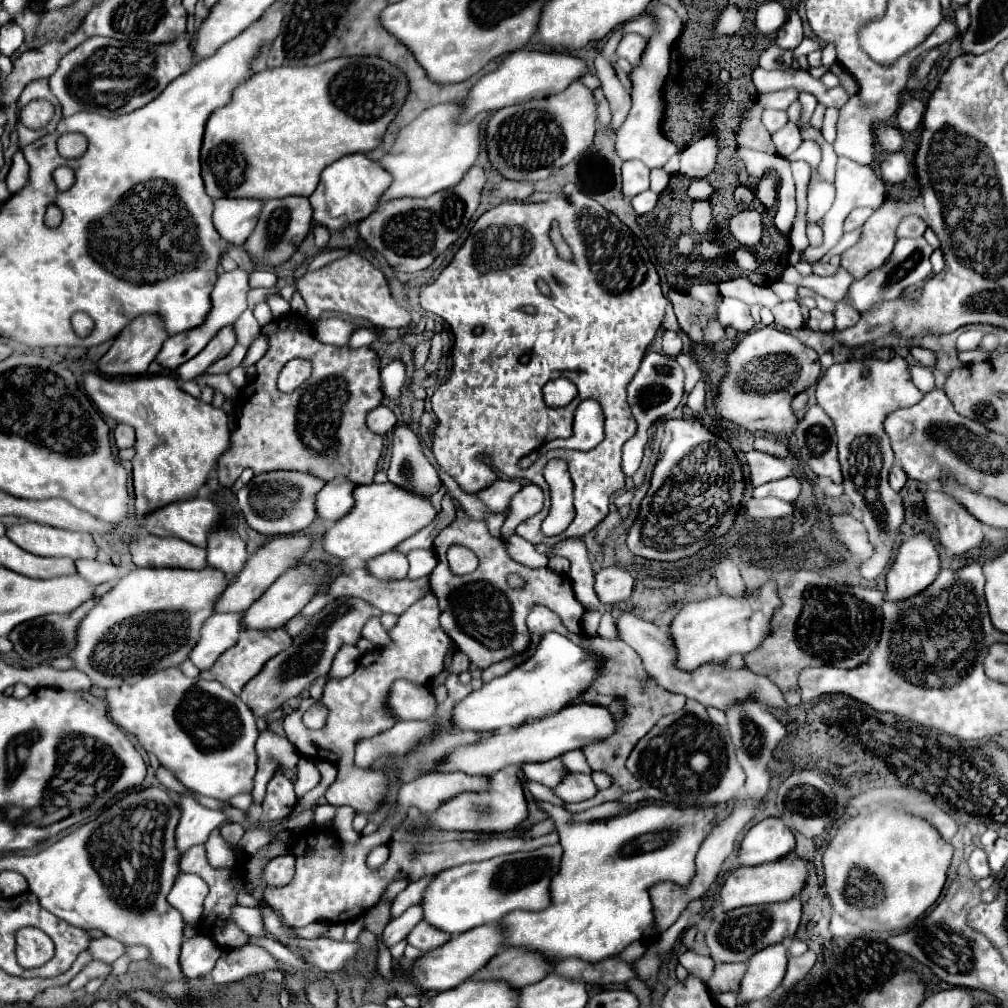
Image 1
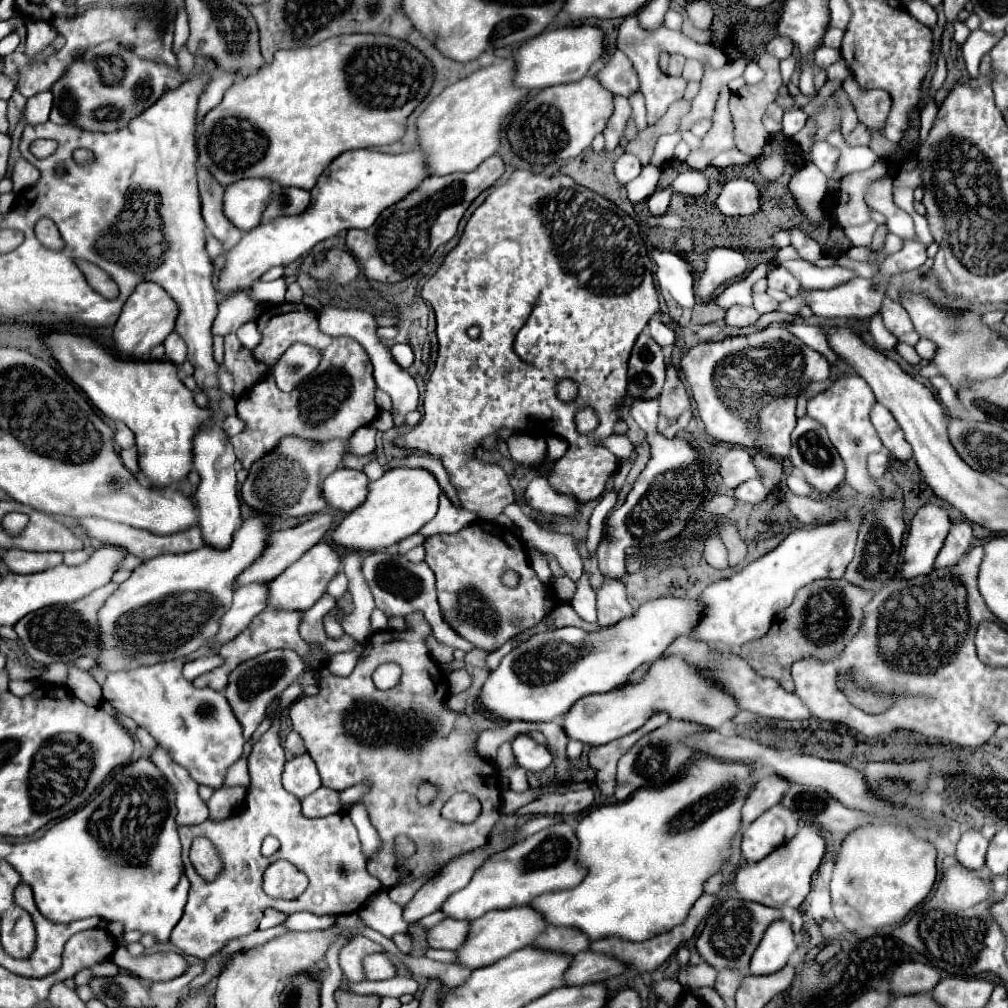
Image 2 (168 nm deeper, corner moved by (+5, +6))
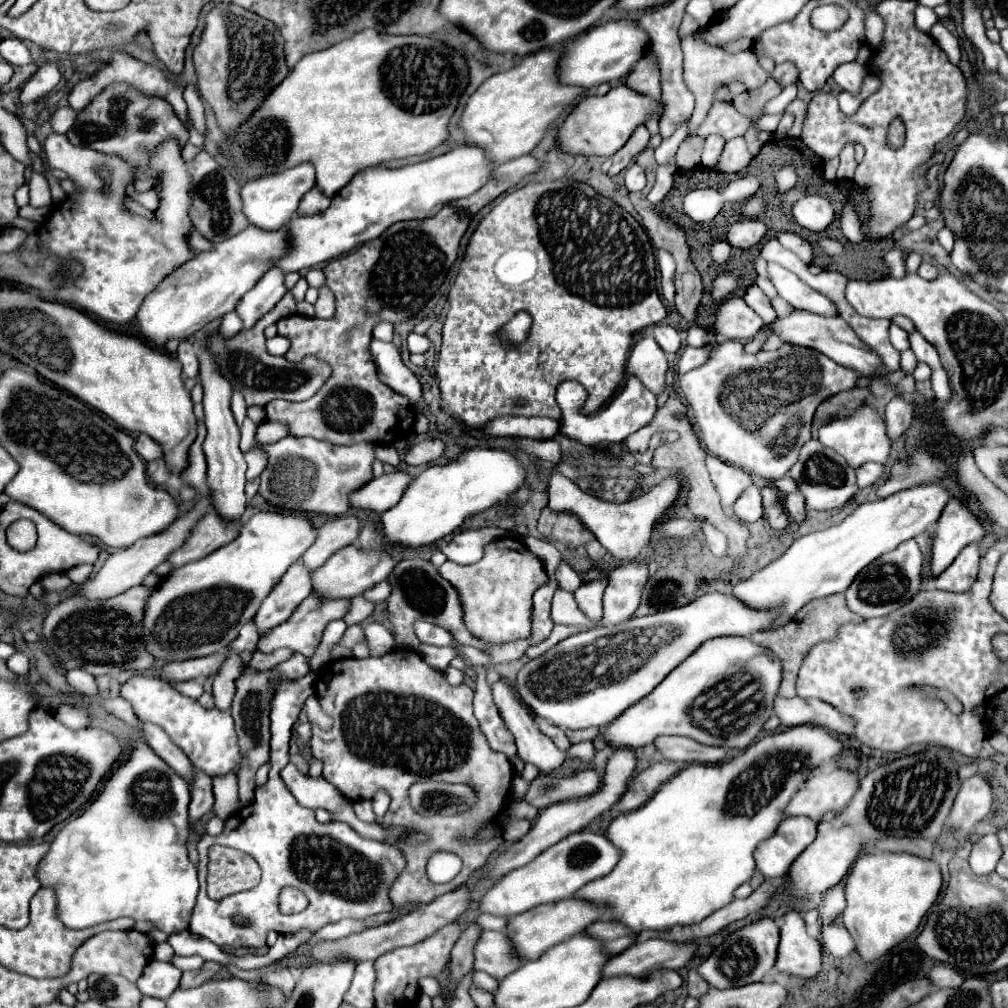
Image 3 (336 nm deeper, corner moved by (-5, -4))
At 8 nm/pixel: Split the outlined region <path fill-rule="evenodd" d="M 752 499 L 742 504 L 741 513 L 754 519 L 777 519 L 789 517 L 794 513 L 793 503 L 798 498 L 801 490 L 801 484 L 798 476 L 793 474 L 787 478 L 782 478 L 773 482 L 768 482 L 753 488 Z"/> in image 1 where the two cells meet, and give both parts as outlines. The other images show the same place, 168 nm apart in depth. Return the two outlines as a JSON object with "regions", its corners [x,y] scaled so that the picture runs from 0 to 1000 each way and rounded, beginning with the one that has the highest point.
{"regions":[[[[787,470],[781,474],[776,474],[767,478],[762,478],[747,484],[746,495],[756,495],[759,493],[770,493],[780,498],[788,499],[795,486],[792,472]]],[[[770,493],[745,495],[736,500],[735,509],[748,515],[771,515],[783,513],[788,509],[787,499]]]]}

